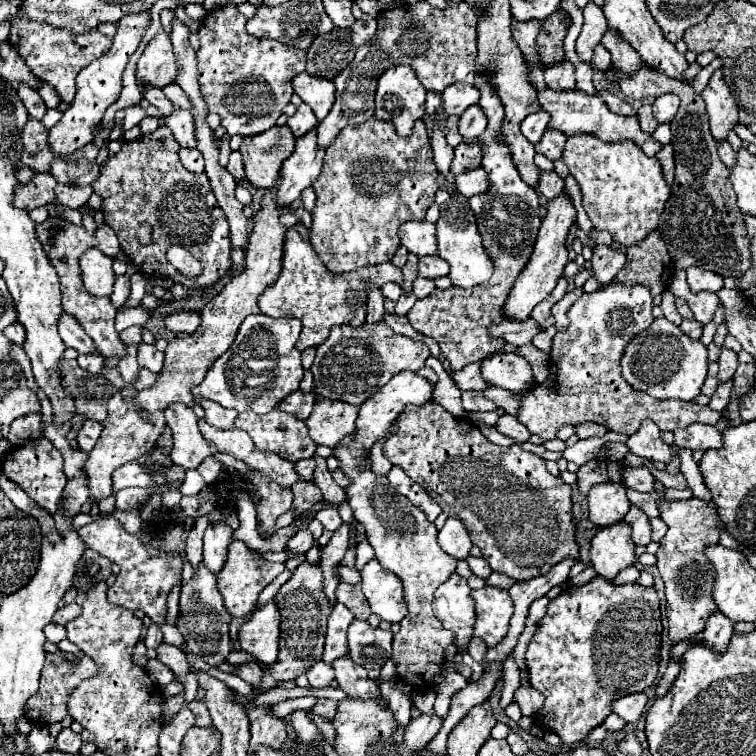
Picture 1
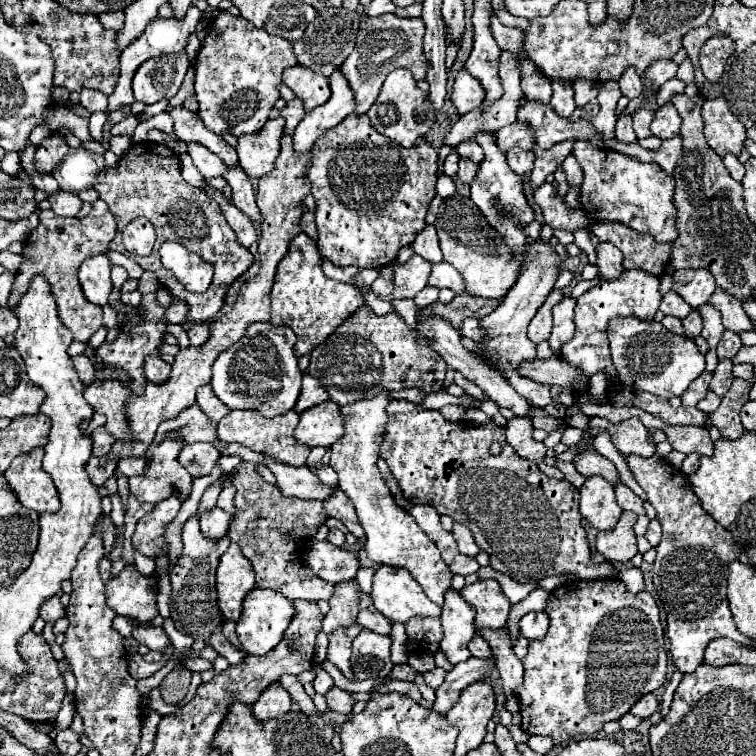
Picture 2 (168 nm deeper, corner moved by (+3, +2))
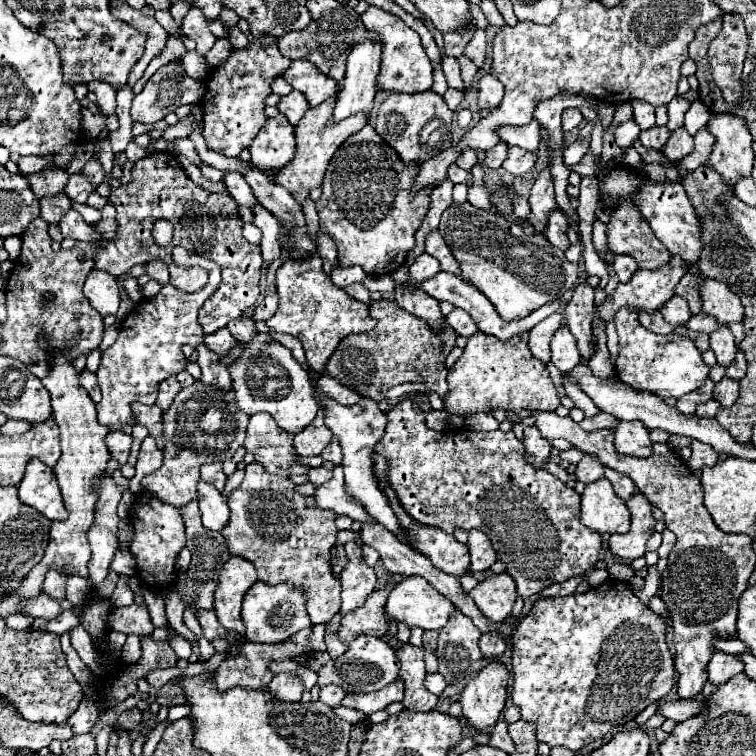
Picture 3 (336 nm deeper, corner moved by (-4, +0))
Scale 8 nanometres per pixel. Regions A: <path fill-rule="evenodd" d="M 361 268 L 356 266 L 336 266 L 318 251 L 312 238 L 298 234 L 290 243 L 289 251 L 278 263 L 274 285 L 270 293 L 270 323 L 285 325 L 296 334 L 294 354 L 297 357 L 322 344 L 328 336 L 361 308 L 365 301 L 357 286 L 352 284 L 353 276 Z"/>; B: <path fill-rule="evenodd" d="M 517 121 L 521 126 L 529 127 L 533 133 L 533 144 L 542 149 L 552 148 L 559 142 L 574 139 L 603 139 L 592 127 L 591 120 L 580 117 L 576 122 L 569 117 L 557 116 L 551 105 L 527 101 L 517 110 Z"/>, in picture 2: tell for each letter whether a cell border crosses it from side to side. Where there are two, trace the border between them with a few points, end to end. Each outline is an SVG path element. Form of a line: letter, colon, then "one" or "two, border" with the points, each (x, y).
A: two, border (323, 258), (320, 261), (320, 270), (327, 277), (351, 283)
B: one

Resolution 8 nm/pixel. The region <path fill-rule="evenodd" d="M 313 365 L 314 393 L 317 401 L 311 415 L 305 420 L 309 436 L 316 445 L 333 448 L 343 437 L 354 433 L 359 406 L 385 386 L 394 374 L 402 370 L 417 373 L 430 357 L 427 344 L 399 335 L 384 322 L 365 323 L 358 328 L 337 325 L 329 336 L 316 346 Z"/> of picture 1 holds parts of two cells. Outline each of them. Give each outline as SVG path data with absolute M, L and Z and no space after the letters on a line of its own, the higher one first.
M384 322L365 323L358 328L337 325L331 328L329 336L316 349L317 355L310 370L317 399L340 400L355 406L371 398L394 374L402 370L417 373L430 357L427 344L397 334Z
M317 399L305 425L316 445L333 448L344 436L354 433L358 413L359 406L348 402Z

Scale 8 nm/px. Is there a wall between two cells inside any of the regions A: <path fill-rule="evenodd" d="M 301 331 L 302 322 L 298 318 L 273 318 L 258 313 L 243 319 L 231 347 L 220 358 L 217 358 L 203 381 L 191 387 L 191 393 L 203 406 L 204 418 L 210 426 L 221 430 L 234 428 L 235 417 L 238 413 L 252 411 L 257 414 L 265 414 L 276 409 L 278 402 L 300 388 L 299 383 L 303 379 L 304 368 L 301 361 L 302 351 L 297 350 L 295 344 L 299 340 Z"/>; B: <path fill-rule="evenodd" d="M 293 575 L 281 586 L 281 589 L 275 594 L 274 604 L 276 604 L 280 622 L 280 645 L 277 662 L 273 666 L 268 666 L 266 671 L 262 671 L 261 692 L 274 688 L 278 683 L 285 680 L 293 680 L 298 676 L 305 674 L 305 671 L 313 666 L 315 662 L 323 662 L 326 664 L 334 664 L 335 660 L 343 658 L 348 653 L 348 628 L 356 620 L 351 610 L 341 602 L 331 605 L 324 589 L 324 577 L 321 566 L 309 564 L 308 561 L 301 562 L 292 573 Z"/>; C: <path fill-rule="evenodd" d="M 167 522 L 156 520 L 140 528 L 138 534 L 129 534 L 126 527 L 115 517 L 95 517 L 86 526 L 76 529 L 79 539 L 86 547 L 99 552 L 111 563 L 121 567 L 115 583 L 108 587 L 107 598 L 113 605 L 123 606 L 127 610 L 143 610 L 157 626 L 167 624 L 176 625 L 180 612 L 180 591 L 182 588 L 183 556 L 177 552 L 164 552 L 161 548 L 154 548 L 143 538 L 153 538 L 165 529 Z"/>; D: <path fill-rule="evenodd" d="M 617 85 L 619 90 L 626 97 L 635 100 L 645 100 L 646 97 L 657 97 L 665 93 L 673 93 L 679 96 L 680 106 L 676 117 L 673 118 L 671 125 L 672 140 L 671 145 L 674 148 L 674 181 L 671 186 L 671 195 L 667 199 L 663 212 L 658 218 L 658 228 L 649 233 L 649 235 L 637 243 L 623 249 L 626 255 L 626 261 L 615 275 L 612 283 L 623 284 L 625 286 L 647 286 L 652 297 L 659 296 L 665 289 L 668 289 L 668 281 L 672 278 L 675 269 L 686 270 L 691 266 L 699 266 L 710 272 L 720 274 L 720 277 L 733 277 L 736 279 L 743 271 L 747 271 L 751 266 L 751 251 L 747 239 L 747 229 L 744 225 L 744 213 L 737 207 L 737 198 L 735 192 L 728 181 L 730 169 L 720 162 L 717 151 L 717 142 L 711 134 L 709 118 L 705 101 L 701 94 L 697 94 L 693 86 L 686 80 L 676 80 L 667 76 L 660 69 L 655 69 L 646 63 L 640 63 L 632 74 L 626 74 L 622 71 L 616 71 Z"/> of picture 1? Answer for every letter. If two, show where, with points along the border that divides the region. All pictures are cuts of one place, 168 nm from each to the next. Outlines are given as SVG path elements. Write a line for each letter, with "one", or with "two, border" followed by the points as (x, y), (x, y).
A: two, border (199, 401), (211, 399), (224, 407), (233, 409), (237, 413)
B: two, border (333, 606), (326, 619), (322, 658)
C: two, border (180, 583), (169, 592), (165, 615), (166, 621)
D: two, border (656, 230), (666, 249), (675, 268)

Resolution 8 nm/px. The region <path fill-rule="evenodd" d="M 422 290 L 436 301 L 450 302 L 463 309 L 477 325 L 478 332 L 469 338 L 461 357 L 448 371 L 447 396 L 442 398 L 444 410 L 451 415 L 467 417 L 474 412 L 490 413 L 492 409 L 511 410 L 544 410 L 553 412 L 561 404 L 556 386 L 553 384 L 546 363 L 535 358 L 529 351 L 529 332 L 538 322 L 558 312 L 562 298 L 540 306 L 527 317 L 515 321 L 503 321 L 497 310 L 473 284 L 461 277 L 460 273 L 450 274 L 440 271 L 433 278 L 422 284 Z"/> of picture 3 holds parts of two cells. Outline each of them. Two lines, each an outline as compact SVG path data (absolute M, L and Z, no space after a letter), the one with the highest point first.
M440 271L436 276L433 276L433 278L428 278L428 280L423 282L422 290L431 295L432 298L435 298L436 301L439 301L439 303L444 302L445 300L446 302L450 302L453 306L463 309L463 311L467 312L470 315L470 318L474 320L478 331L489 334L491 337L496 337L500 341L506 341L516 334L531 330L538 322L541 322L549 315L558 312L562 306L562 298L560 297L553 302L540 306L539 309L531 312L531 314L521 320L503 321L503 318L499 317L499 314L497 313L497 310L495 310L495 307L493 307L493 304L491 304L491 301L488 300L479 289L473 286L473 284L461 277L460 273L450 274L449 272Z
M480 331L469 338L461 357L448 371L449 390L447 396L442 398L444 410L447 410L451 415L467 417L474 412L490 413L492 409L511 410L516 413L520 410L553 412L557 409L561 400L557 394L556 386L547 372L546 363L535 358L529 351L528 339L528 331L516 334L506 341L500 341L498 338Z

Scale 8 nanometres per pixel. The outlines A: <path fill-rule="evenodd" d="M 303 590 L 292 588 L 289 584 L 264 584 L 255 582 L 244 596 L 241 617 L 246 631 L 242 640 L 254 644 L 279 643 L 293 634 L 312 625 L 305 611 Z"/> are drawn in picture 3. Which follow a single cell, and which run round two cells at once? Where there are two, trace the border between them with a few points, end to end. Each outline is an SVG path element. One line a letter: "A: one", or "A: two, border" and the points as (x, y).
A: one

